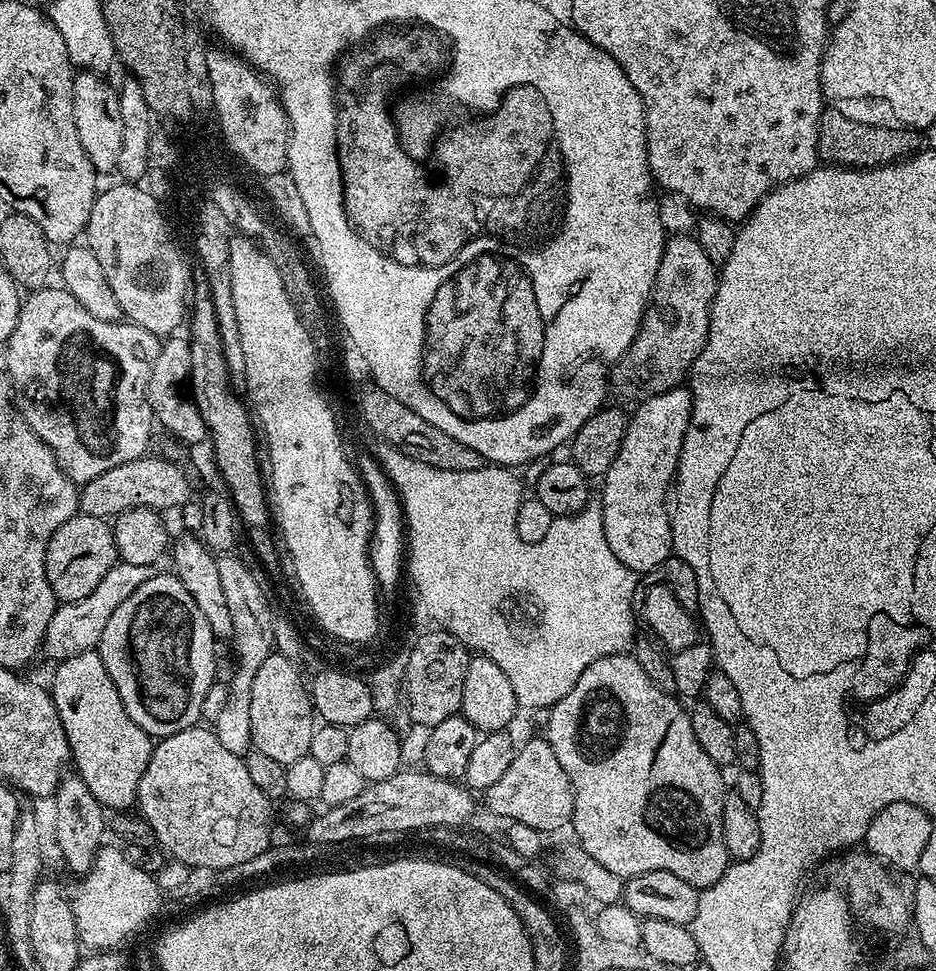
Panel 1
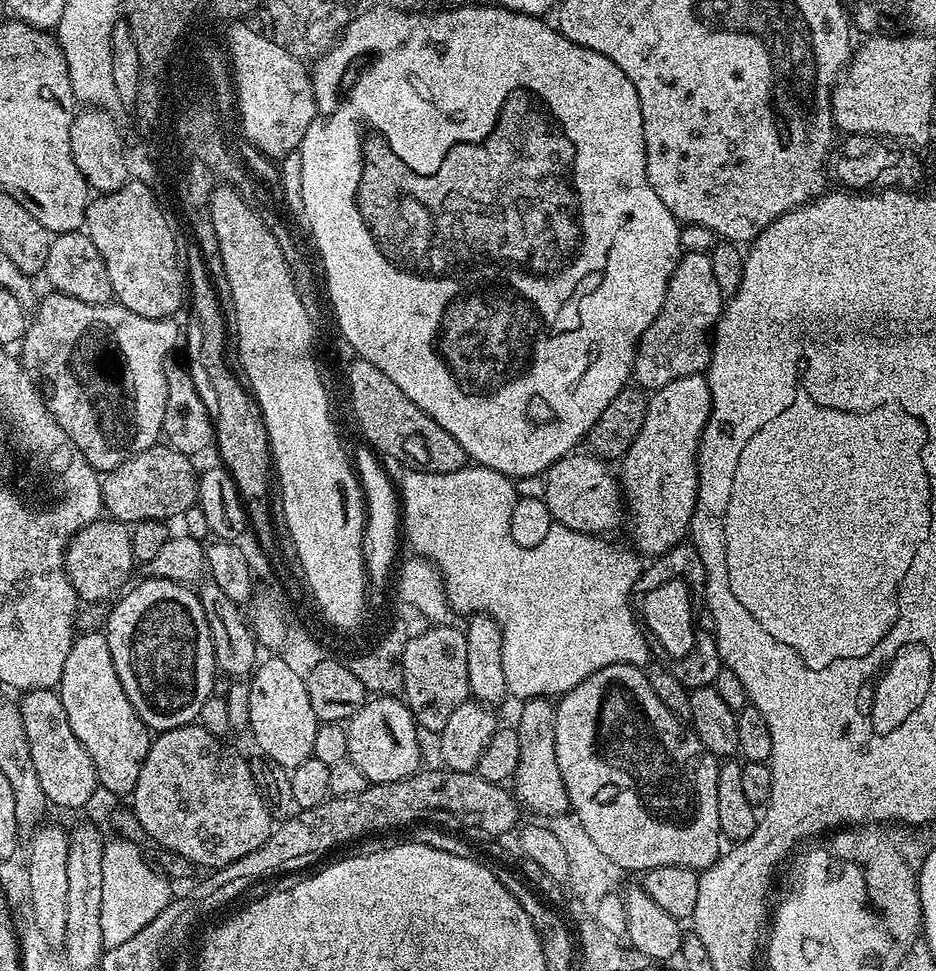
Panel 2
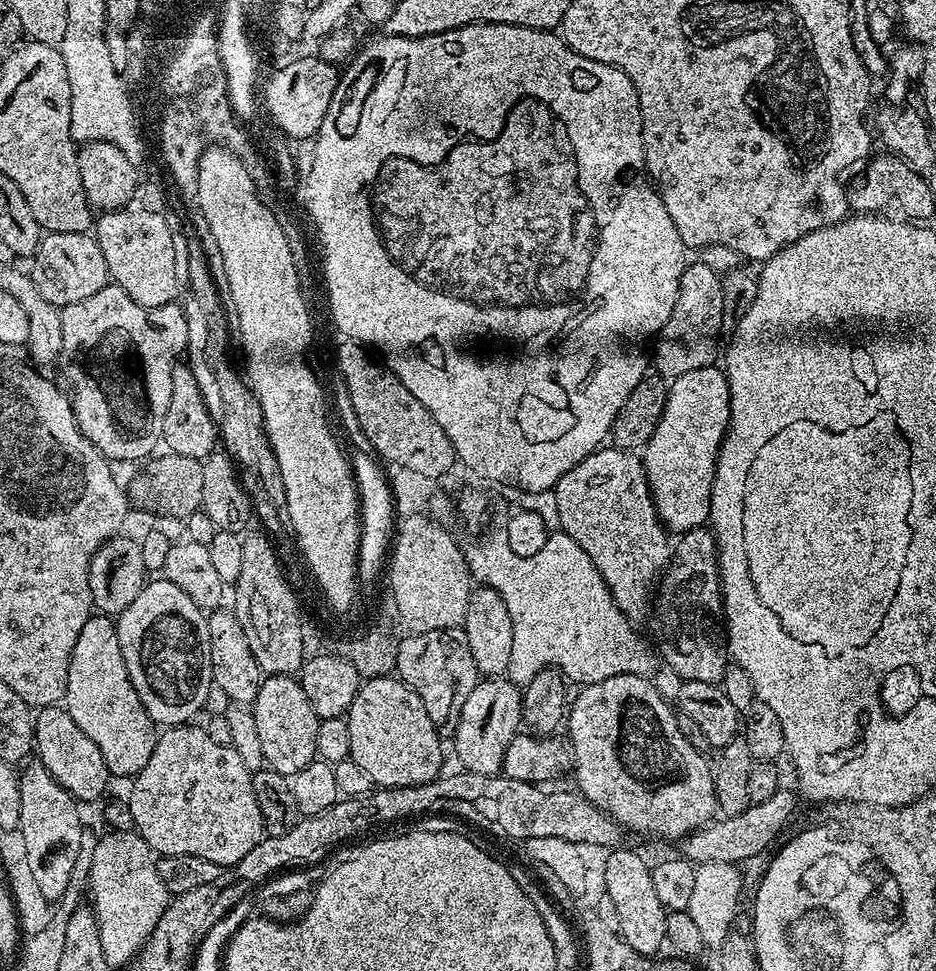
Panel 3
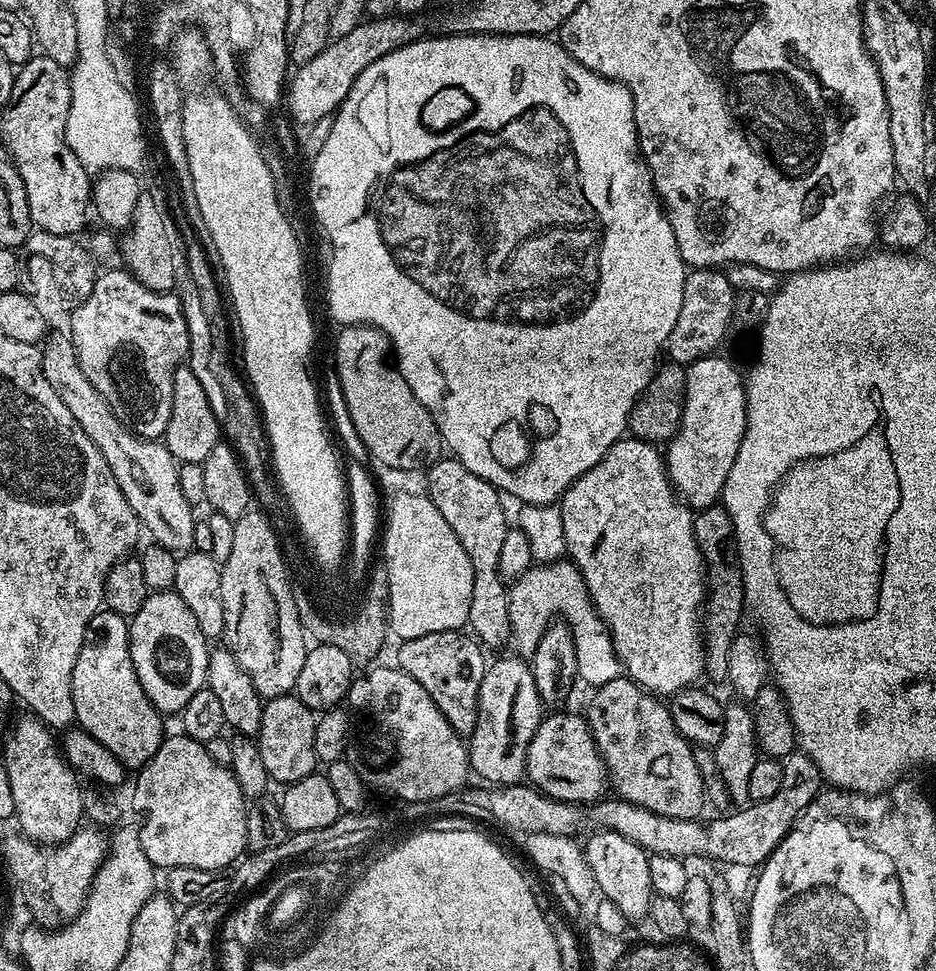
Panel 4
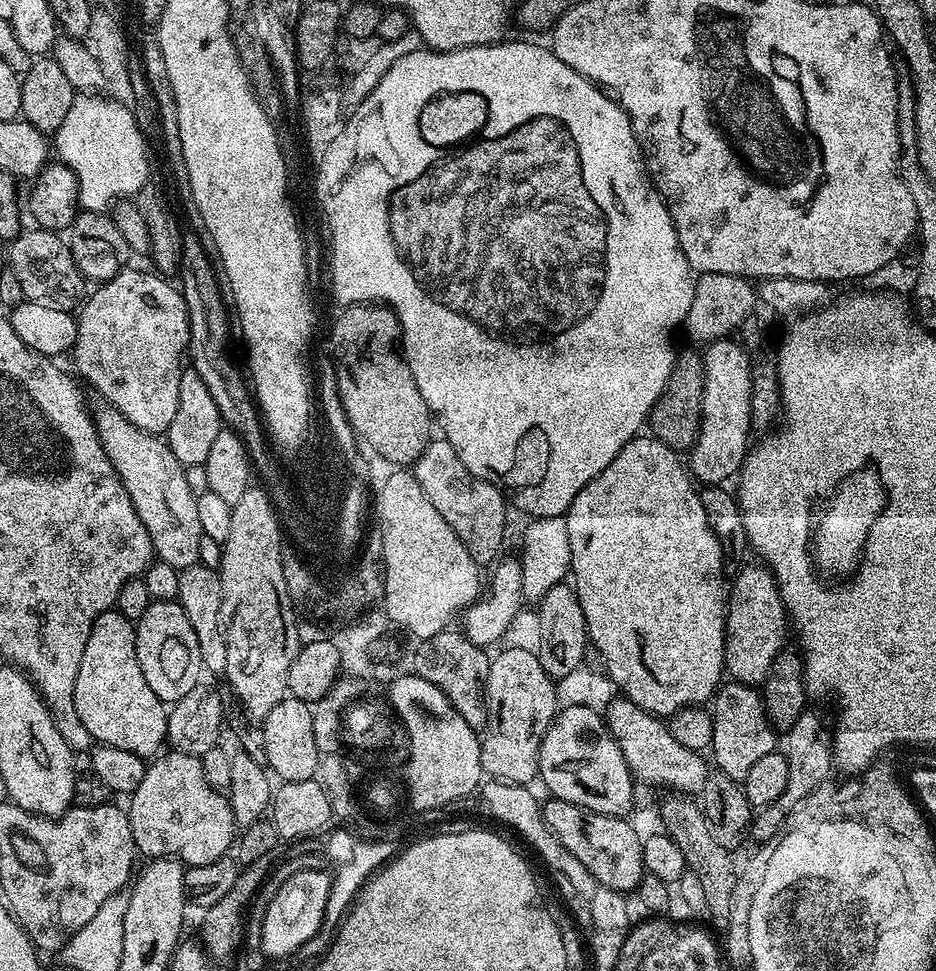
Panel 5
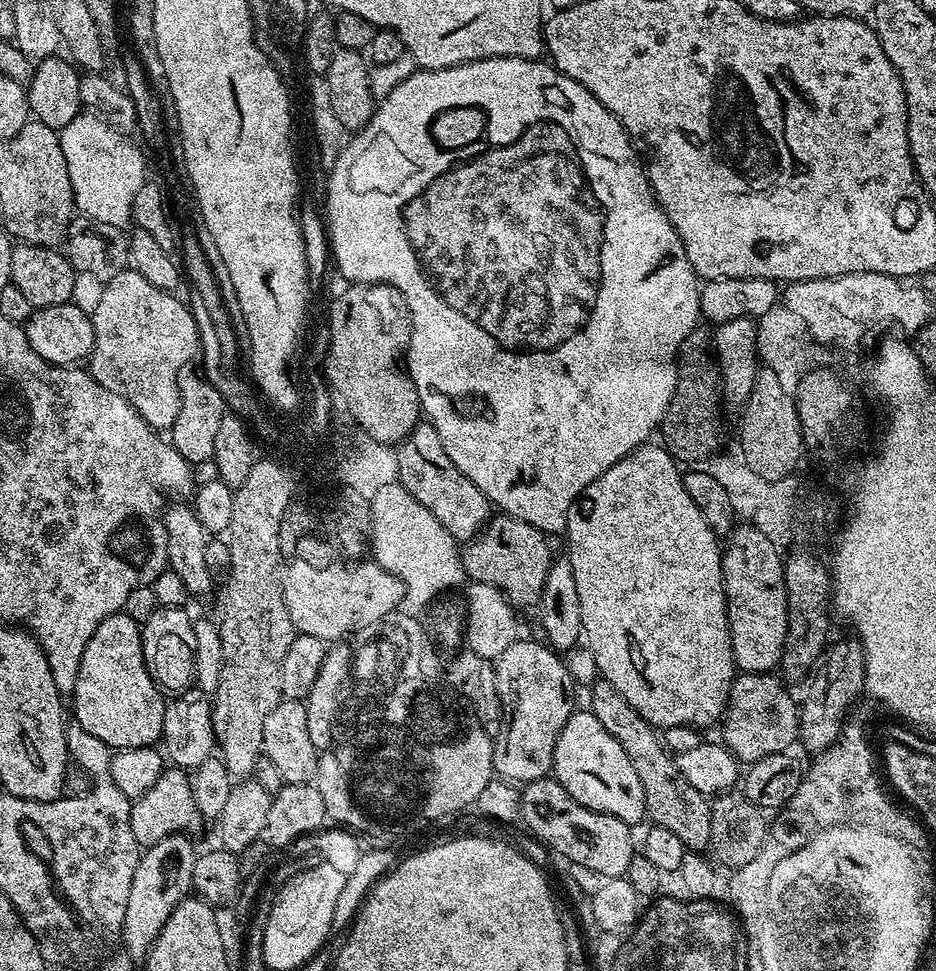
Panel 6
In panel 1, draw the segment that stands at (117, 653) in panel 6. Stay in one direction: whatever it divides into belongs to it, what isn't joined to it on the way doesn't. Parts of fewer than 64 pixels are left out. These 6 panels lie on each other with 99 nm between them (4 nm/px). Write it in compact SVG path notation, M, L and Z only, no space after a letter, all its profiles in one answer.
M99 651L66 658L55 668L50 691L62 730L66 730L75 775L90 786L90 794L94 794L105 809L131 809L137 803L138 786L150 762L153 737L144 732L130 714L126 714L126 706L122 706L122 698L118 698L118 690L110 674L104 672Z

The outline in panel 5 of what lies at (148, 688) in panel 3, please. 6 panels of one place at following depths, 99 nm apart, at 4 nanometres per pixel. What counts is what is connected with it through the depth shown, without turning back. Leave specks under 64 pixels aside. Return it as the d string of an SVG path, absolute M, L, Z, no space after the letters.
M157 600L149 604L146 614L142 614L136 625L136 653L146 674L150 690L165 702L175 702L190 693L196 684L201 683L202 665L198 638L194 638L194 626L182 610L179 602Z

